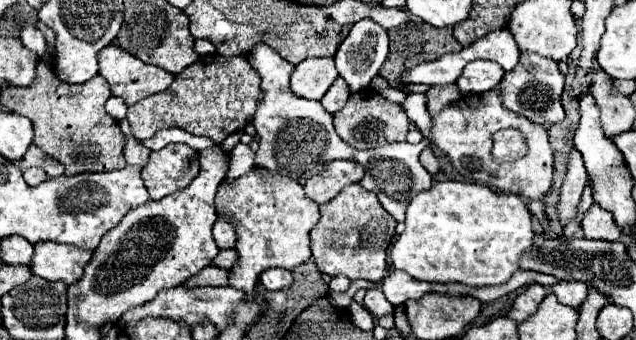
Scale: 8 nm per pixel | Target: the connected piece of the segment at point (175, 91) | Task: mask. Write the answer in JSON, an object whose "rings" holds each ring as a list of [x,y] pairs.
{"rings":[[[218,52],[200,56],[192,66],[176,74],[172,86],[164,92],[148,96],[134,106],[128,106],[128,122],[134,138],[152,138],[162,128],[184,128],[190,134],[212,138],[220,144],[226,136],[242,130],[254,116],[260,96],[258,72],[246,56],[222,56]]]}

